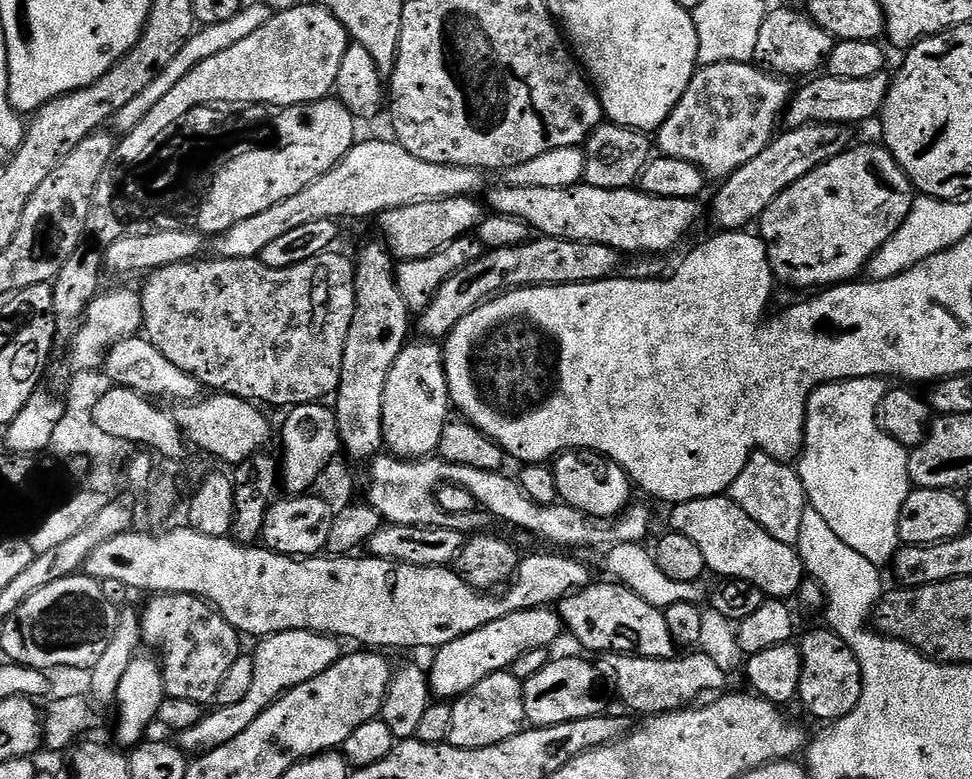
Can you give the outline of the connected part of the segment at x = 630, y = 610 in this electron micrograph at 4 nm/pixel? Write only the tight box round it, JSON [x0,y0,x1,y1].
[558,582,678,660]

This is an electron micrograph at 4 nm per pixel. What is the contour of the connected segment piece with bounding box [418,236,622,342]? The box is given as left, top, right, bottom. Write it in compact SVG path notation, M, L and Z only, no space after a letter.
M540 236L527 240L522 246L493 248L485 251L474 262L462 266L446 280L430 306L419 313L420 328L427 339L440 342L447 338L454 326L466 318L477 306L514 288L537 288L538 286L566 286L567 284L589 284L617 275L621 253L610 246L577 240L559 240L553 236Z

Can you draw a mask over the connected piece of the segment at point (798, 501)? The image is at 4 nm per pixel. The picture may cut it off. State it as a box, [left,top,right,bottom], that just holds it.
[726,450,808,545]

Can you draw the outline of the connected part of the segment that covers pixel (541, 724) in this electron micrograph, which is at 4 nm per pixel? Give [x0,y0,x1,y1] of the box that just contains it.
[523,656,608,728]

